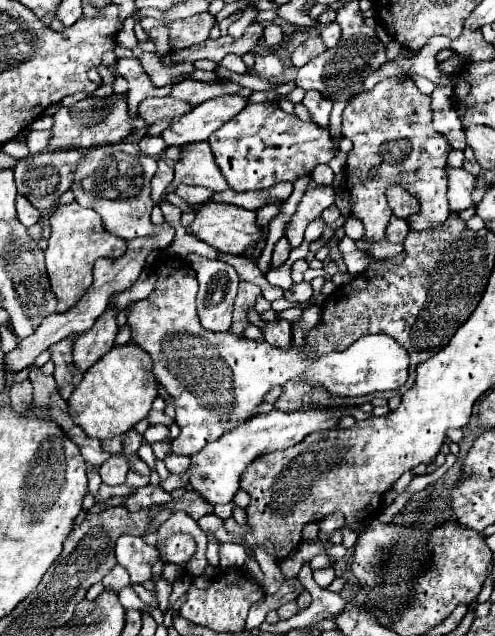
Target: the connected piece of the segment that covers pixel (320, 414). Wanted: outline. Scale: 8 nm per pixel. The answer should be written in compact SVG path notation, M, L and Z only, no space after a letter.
M311 404L305 408L293 410L293 412L271 410L267 414L253 416L247 422L243 422L239 428L233 428L223 438L207 444L207 448L203 448L195 456L191 456L191 466L189 466L191 486L195 492L199 492L211 504L227 504L233 500L235 492L239 490L241 472L247 468L247 464L251 464L251 460L255 460L257 456L261 456L265 452L291 448L291 446L299 444L311 432L339 428L339 422L343 416L345 416L343 412L339 412L339 410L333 412L331 408L325 408L319 404Z

